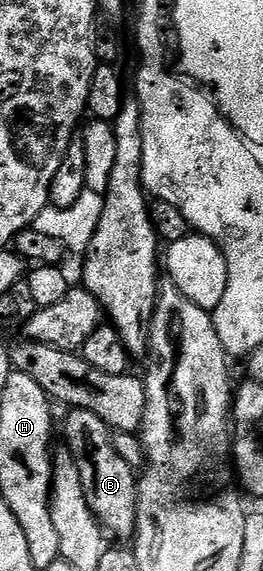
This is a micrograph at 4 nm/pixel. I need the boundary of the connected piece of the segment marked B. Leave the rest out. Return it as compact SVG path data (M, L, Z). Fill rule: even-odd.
M68 409L68 418L64 421L64 437L66 448L74 455L74 463L78 463L78 471L82 475L82 487L86 487L86 499L88 505L94 511L97 521L109 534L116 537L131 538L136 531L136 490L138 488L137 470L122 455L118 455L113 430L108 428L94 411L82 411L81 409Z

